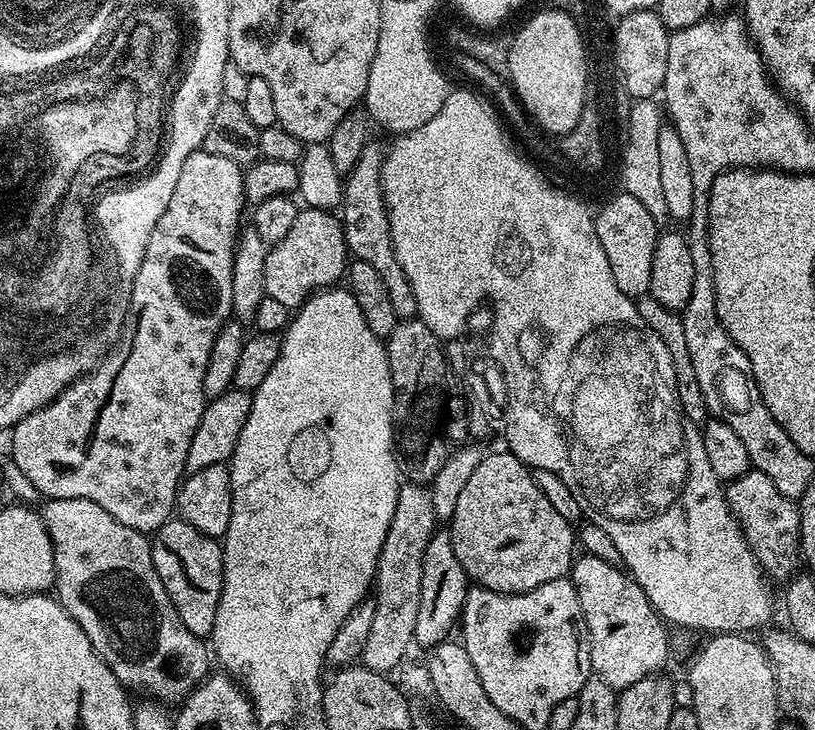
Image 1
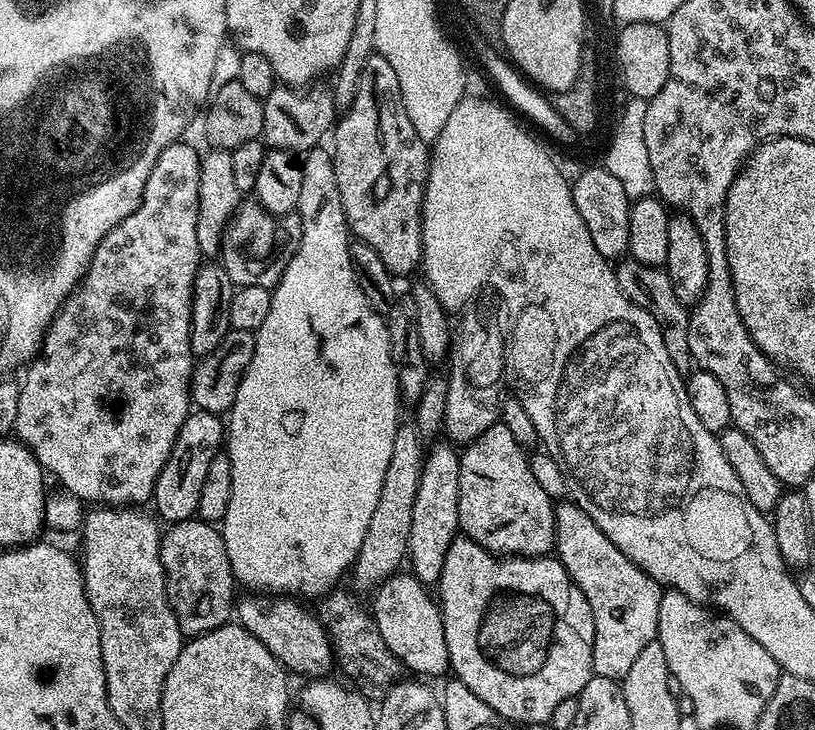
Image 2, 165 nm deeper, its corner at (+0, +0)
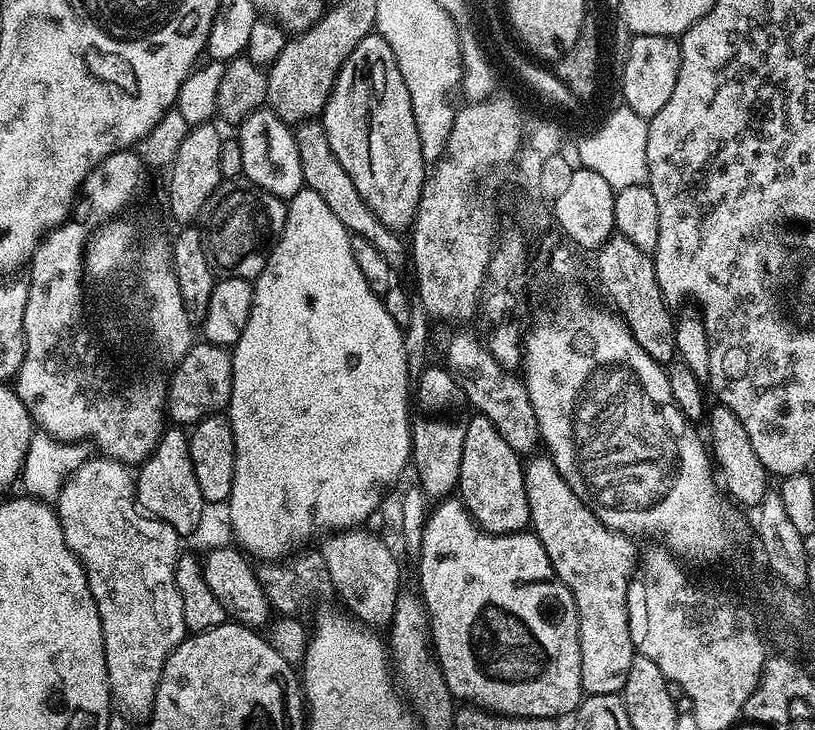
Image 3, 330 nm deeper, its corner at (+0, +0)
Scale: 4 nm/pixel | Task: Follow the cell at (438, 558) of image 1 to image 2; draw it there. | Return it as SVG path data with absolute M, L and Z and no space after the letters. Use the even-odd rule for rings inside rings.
M436 442L427 449L426 459L420 469L418 494L414 498L414 518L410 522L408 556L412 560L411 575L421 584L432 586L442 574L442 562L446 562L446 550L460 532L458 522L458 498L460 497L461 453L451 443Z

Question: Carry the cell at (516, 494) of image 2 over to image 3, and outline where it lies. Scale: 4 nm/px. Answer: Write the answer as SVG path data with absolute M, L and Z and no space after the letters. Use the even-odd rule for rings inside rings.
M472 414L468 418L458 496L468 513L487 532L517 532L529 527L530 506L521 453L512 449L498 426L481 414Z

